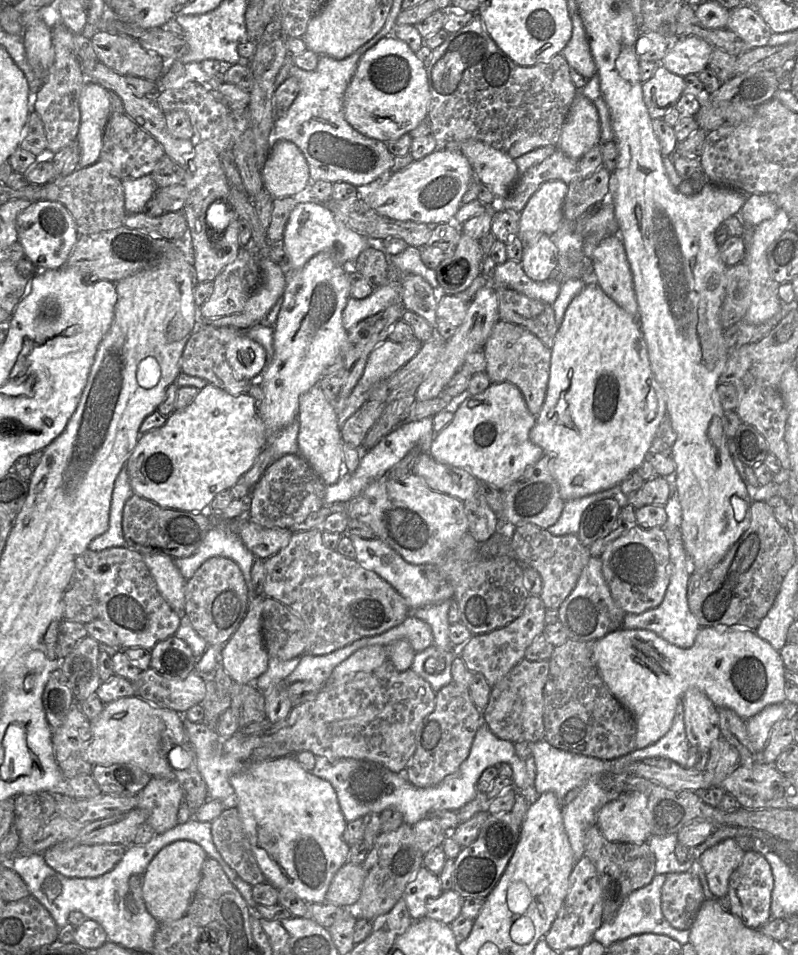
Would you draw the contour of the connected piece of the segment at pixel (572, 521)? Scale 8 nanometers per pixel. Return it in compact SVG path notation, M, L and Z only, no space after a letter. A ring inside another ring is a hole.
M616 485L602 492L568 500L558 521L547 530L555 536L578 534L582 515L588 506L604 498L619 498L622 500L622 497L621 485Z

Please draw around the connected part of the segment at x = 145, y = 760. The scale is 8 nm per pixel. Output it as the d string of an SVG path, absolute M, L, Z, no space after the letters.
M130 696L130 697L123 697L119 698L115 701L112 701L110 703L104 704L104 708L100 715L93 719L91 722L91 731L92 731L92 736L91 736L91 743L87 747L86 751L83 753L83 759L90 764L94 765L112 765L112 764L117 764L117 763L126 763L126 764L133 764L148 774L150 774L152 777L163 777L163 778L168 778L168 779L173 779L176 780L175 778L175 772L176 770L180 769L175 769L170 760L169 760L169 753L175 748L175 747L181 747L184 743L188 741L188 737L184 728L183 724L184 716L182 716L180 713L167 709L167 708L161 708L158 706L155 706L151 704L150 702L137 697L137 696Z

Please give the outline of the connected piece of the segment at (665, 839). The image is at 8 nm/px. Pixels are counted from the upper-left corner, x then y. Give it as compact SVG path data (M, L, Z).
M677 834L668 836L651 836L647 843L650 849L655 854L655 873L669 874L681 873L689 871L694 859L689 859L687 862L680 863L675 854L675 847L679 843Z

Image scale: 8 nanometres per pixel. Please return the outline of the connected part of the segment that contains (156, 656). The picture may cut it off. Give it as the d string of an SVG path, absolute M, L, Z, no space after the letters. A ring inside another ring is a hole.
M176 635L158 642L151 649L150 667L168 678L186 678L195 670L196 663L188 644Z

